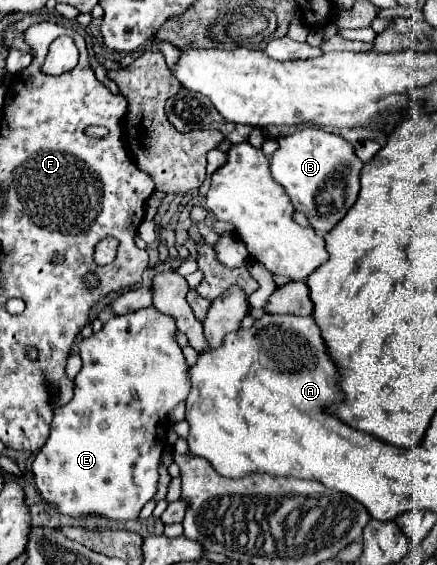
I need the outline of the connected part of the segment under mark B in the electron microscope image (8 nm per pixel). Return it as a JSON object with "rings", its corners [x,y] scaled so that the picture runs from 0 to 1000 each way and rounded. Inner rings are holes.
{"rings":[[[693,227],[680,230],[666,241],[652,241],[638,251],[638,265],[620,280],[620,308],[625,315],[652,333],[657,347],[666,350],[666,361],[675,372],[689,372],[707,396],[744,418],[757,411],[757,404],[771,400],[771,393],[794,379],[794,372],[812,361],[817,340],[822,340],[822,304],[831,297],[831,287],[808,273],[808,262],[794,248],[780,241],[753,237],[735,227]],[[739,336],[767,340],[762,361],[767,375],[762,379],[725,379],[721,361],[735,347]]]}

